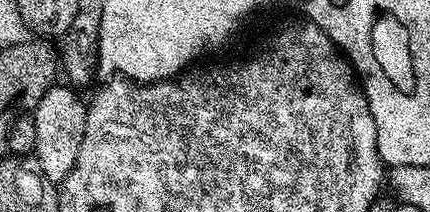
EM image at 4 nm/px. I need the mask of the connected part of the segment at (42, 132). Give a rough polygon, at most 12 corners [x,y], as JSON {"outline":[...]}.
{"outline":[[70,85],[33,108],[33,155],[62,184],[85,137],[87,103]]}

